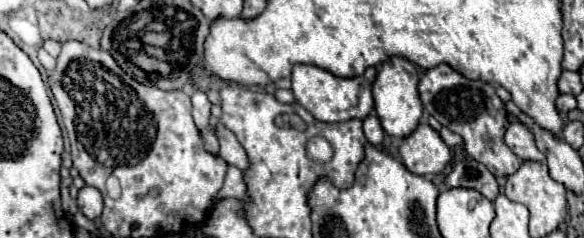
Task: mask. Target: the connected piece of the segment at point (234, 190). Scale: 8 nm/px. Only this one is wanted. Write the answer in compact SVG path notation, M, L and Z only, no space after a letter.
M229 166L229 172L225 176L225 184L221 188L221 198L227 198L227 196L239 196L243 202L249 200L249 194L247 194L247 186L243 182L243 172L235 166Z

